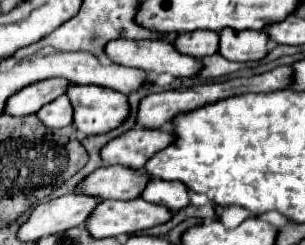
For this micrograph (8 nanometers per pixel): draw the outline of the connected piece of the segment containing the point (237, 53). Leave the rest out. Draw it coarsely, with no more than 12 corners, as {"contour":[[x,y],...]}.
{"contour":[[254,31],[220,33],[228,61],[260,61],[270,37]]}

